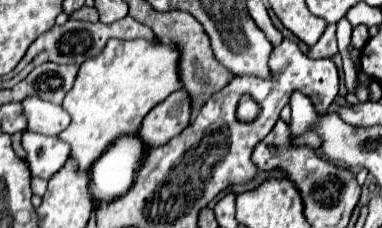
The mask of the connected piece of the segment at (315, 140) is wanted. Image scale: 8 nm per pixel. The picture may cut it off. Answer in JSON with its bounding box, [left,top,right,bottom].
[292,132,322,150]

